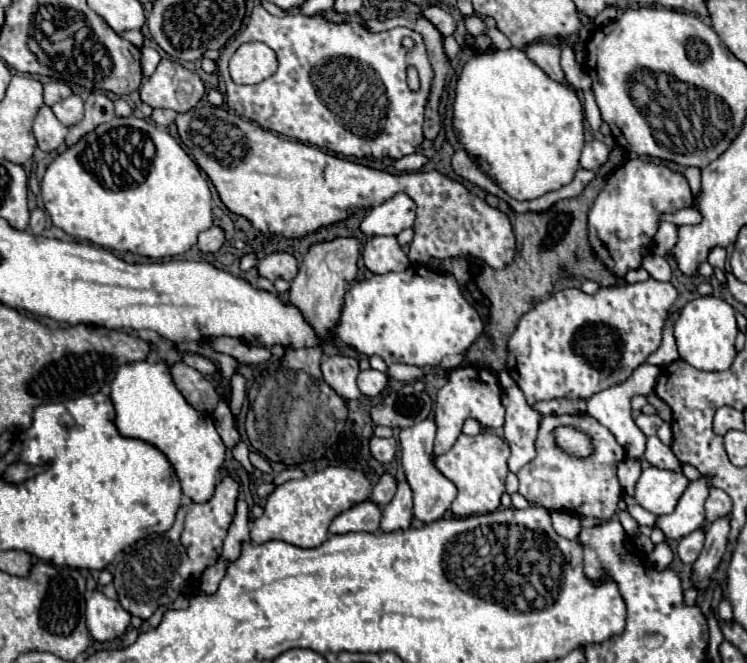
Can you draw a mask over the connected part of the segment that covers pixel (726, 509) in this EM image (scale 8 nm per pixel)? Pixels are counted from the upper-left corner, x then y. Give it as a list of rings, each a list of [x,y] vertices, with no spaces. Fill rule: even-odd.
[[[709,487],[709,497],[705,501],[705,511],[707,511],[707,521],[715,521],[727,513],[731,513],[731,497],[717,487]]]

